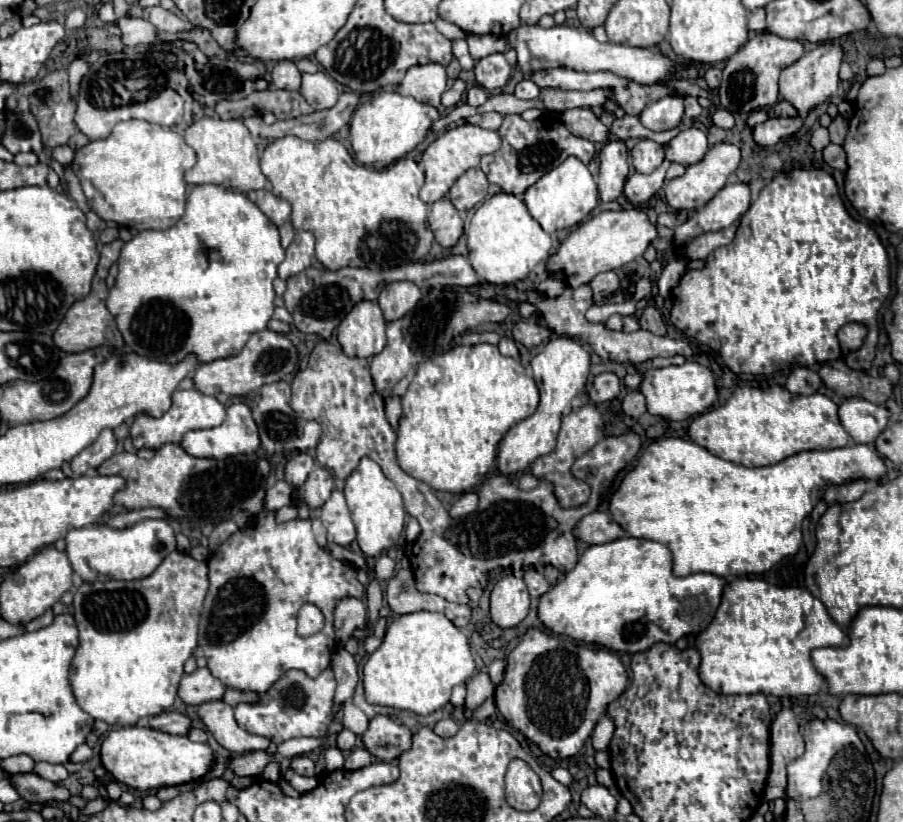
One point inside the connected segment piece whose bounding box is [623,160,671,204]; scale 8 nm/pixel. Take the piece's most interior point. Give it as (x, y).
(639, 188)

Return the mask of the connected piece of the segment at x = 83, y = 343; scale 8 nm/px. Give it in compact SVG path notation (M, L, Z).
M119 238L113 240L111 244L105 244L105 246L103 246L90 294L69 308L69 312L65 314L65 318L61 320L59 328L57 328L55 334L53 334L53 342L55 342L55 346L57 346L59 350L63 350L63 352L83 352L83 350L97 348L97 346L103 346L103 344L115 344L115 342L121 344L121 334L117 332L115 320L113 320L113 316L107 312L105 305L105 300L108 296L108 288L105 287L105 276L107 276L109 266L119 258L121 246L123 246L123 242L121 242Z

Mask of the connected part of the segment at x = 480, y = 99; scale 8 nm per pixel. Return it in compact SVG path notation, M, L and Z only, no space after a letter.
M471 86L467 90L467 104L469 106L481 106L487 100L487 92L481 86Z

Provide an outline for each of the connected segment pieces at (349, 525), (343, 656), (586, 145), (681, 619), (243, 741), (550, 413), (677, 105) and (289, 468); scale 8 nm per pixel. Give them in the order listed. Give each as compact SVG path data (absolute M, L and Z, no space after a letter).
M335 490L321 508L321 522L327 528L327 540L349 546L355 540L355 526L341 490Z
M337 648L337 652L333 654L331 668L337 676L337 690L333 696L333 710L331 710L331 716L335 718L339 708L353 696L359 678L357 678L357 664L355 664L353 656L343 648Z
M517 114L505 116L497 132L501 136L501 148L493 154L483 156L479 168L485 172L489 182L501 186L503 192L513 194L517 198L521 198L523 192L543 174L557 168L567 156L577 156L583 164L589 164L589 160L595 156L595 144L585 138L573 136L555 116L541 116L533 122L525 122Z
M623 536L607 544L589 546L581 554L577 566L539 598L537 616L553 634L565 634L579 642L635 654L649 650L657 642L675 644L683 636L695 636L697 632L705 630L709 620L713 620L717 604L721 602L723 586L725 580L713 574L691 574L677 578L671 572L671 550L665 544Z
M221 700L201 704L197 714L205 724L205 728L215 736L215 740L231 752L243 754L251 750L267 750L269 746L269 740L265 740L263 736L257 736L257 734L251 736L251 732L243 730L235 722L233 708Z
M559 336L551 340L543 348L543 352L539 352L531 360L533 378L539 388L541 402L533 416L511 426L507 434L501 438L497 446L497 470L501 476L513 476L517 472L523 472L525 468L531 466L535 458L553 452L561 420L571 412L571 400L585 388L589 376L589 364L591 364L589 352L583 350L583 346L577 340L567 336Z
M669 94L653 104L649 104L641 114L641 122L645 128L663 132L663 130L673 130L683 122L683 98Z
M299 452L297 456L293 456L287 464L285 464L285 480L289 482L289 486L295 490L299 488L305 478L309 476L309 472L313 470L315 460L311 458L311 454L307 452Z

